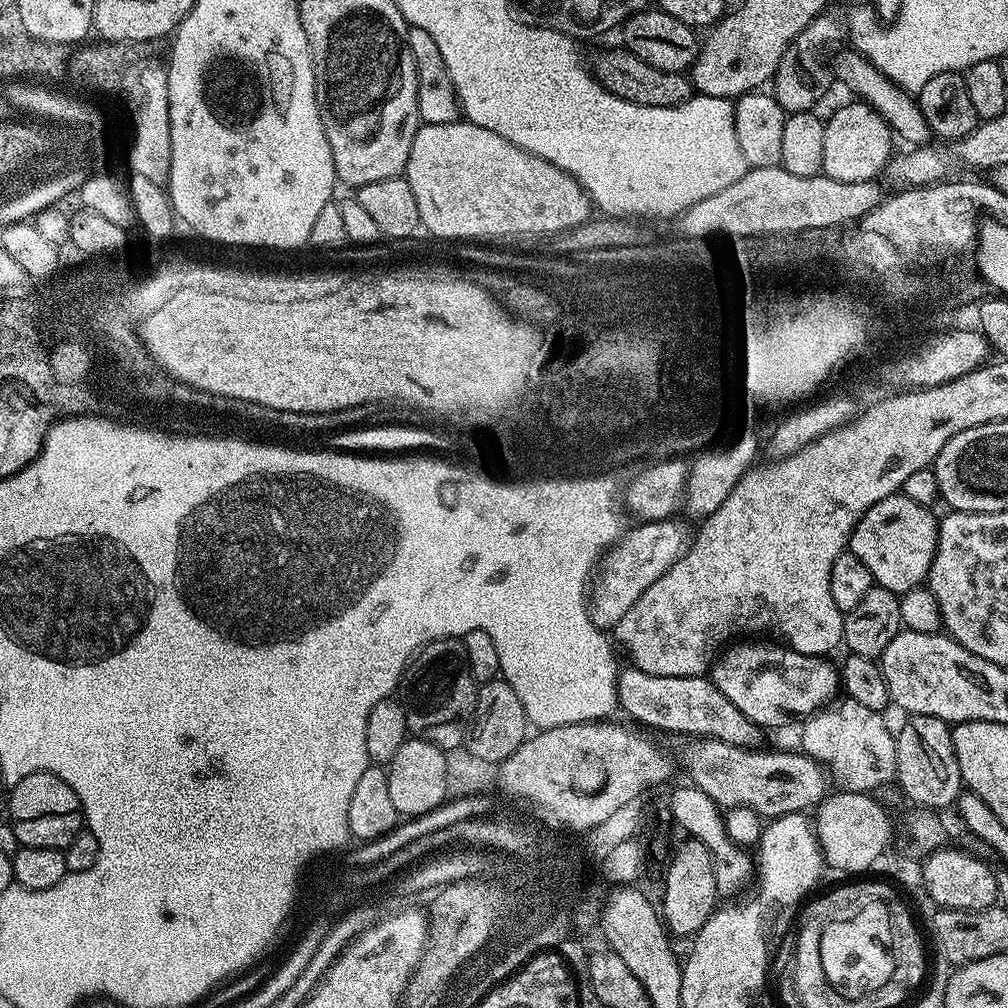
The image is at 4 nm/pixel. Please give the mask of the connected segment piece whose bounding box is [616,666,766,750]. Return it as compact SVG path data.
M628 666L625 672L623 669L617 675L616 702L619 711L624 711L629 716L629 721L645 729L681 732L682 735L688 736L684 738L711 738L726 742L730 746L756 750L763 745L760 743L766 735L765 729L748 720L746 714L738 710L707 675L655 676L646 674L646 670L641 668Z

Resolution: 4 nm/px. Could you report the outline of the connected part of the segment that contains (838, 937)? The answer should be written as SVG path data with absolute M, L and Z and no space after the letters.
M870 902L870 906L862 906L862 910L852 916L825 924L820 929L820 965L829 984L844 996L869 996L874 990L886 986L886 982L890 982L890 974L894 974L895 961L894 922L888 913L887 904Z

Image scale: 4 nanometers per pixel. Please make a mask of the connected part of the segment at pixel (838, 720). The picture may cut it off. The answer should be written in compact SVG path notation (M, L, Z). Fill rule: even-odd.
M836 698L803 721L799 747L837 776L847 791L873 793L874 788L891 785L896 779L896 737L884 718L859 702Z

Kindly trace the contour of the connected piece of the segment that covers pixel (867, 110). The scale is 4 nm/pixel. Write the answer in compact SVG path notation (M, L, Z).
M863 102L844 104L832 117L827 117L824 133L826 142L822 150L823 175L838 182L866 182L876 180L887 169L894 155L894 133L888 123L872 107Z

